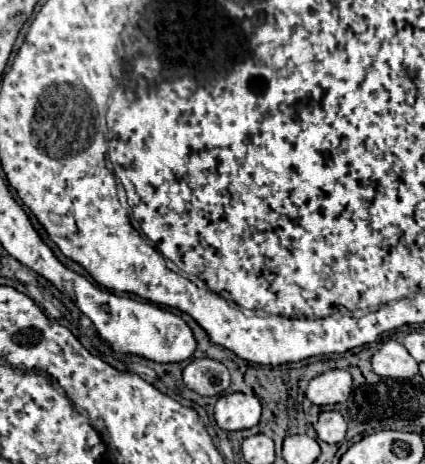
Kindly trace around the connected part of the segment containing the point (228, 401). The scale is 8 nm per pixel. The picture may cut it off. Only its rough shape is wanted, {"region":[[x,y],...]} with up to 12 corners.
{"region":[[225,394],[215,404],[223,430],[251,428],[261,418],[257,396]]}

